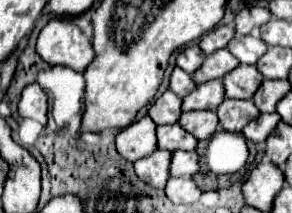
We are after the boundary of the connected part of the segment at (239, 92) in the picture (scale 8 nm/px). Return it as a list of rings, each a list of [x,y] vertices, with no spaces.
[[[240,64],[238,68],[234,68],[230,74],[226,74],[222,78],[224,84],[224,94],[226,98],[252,98],[254,92],[258,90],[260,82],[262,82],[262,74],[256,70],[256,66],[244,66]]]

